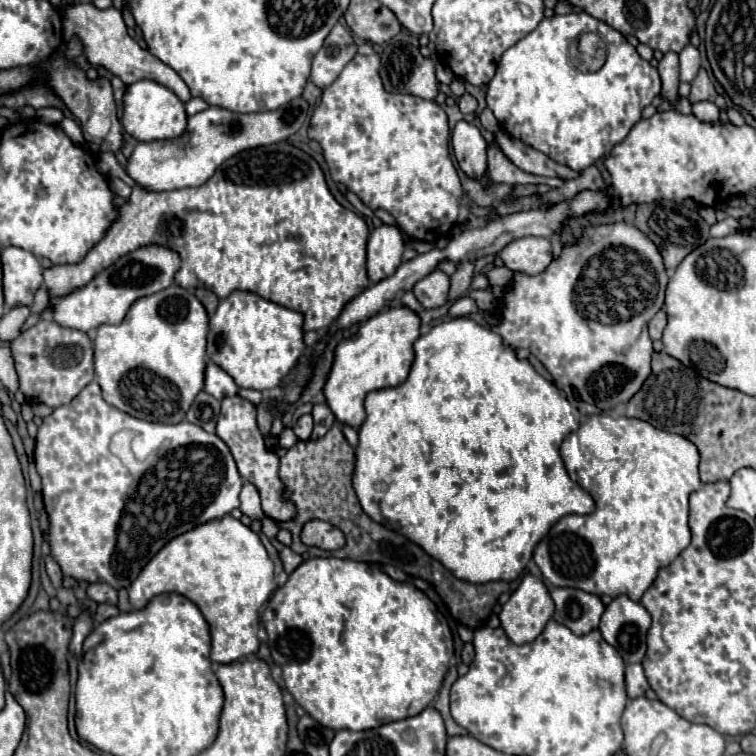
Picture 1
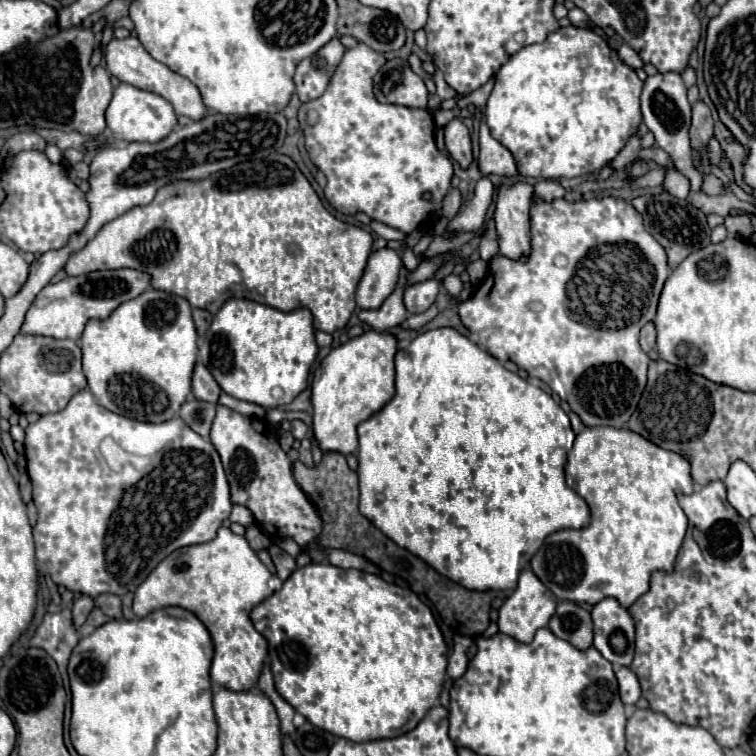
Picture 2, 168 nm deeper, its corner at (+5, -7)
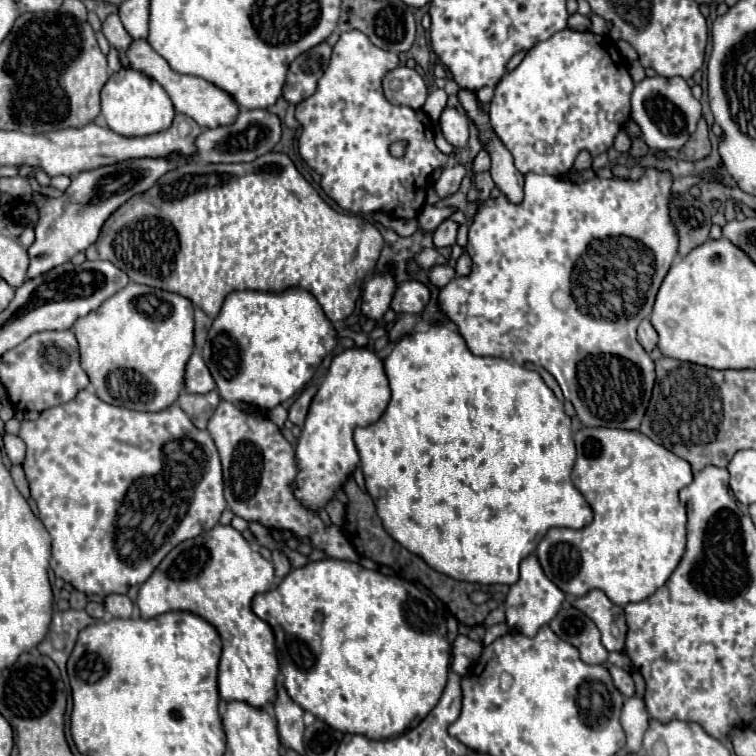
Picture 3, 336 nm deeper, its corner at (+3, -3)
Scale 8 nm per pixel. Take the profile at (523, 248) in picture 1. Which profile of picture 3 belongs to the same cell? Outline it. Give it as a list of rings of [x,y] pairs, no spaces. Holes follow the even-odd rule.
[[[461,91],[459,95],[461,107],[467,111],[467,115],[479,125],[479,133],[481,133],[481,145],[483,149],[487,149],[491,153],[491,177],[497,185],[497,189],[515,205],[519,205],[523,201],[523,183],[525,177],[515,169],[513,165],[513,157],[509,155],[509,151],[503,147],[503,143],[497,139],[497,135],[493,133],[487,113],[483,113],[477,107],[475,95],[471,91]]]

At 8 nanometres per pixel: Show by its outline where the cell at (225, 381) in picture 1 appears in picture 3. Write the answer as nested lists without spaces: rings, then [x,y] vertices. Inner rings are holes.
[[[193,353],[189,363],[187,363],[187,369],[185,369],[185,391],[189,393],[209,393],[213,391],[217,385],[205,365],[205,361],[201,359],[199,353]]]

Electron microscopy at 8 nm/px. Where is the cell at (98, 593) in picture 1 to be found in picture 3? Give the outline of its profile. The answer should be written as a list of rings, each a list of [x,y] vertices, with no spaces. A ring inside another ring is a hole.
[[[107,595],[105,597],[105,609],[111,617],[129,619],[133,613],[133,603],[129,601],[127,595]]]

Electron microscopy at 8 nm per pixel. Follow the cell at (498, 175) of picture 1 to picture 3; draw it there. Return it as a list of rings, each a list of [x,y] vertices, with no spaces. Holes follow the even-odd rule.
[[[445,219],[437,231],[433,233],[433,243],[435,247],[447,247],[447,245],[453,245],[457,241],[457,231],[459,231],[459,225],[453,221],[453,219]]]

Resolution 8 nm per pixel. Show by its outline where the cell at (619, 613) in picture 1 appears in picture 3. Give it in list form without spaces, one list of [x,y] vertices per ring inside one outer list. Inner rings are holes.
[[[593,589],[585,597],[579,597],[573,601],[577,609],[581,609],[601,631],[601,643],[607,651],[625,651],[627,641],[627,623],[623,607],[609,601],[609,597]]]

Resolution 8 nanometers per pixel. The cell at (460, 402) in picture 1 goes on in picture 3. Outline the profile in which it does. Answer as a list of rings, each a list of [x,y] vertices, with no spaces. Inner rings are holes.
[[[435,325],[425,333],[409,333],[405,335],[393,349],[393,353],[385,359],[385,373],[389,377],[391,401],[381,415],[381,419],[367,427],[355,429],[355,445],[361,457],[361,469],[365,475],[365,487],[371,495],[377,515],[383,521],[385,531],[399,541],[405,549],[419,555],[429,567],[439,573],[445,573],[457,581],[467,583],[503,583],[513,585],[519,579],[519,563],[529,557],[537,543],[545,537],[545,533],[553,527],[569,527],[581,529],[593,521],[593,511],[589,503],[583,499],[579,489],[571,481],[571,469],[575,463],[575,443],[571,431],[571,419],[563,411],[563,403],[557,401],[553,391],[543,383],[539,373],[529,371],[521,365],[509,363],[501,357],[479,357],[473,355],[463,339],[463,335],[455,329]]]

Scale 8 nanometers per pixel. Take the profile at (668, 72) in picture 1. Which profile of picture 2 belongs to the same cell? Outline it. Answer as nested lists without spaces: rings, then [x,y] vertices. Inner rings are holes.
[[[657,73],[647,77],[641,91],[641,113],[643,121],[655,137],[655,145],[661,147],[675,163],[675,167],[689,177],[691,191],[699,191],[703,177],[693,169],[691,145],[689,145],[689,125],[691,125],[691,103],[687,101],[687,87],[679,73]]]

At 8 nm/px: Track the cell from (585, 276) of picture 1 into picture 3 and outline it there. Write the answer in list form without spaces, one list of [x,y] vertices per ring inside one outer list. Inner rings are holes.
[[[645,169],[645,175],[639,181],[621,181],[621,179],[601,179],[595,177],[585,183],[571,183],[559,177],[551,175],[537,175],[529,173],[525,175],[525,199],[521,205],[509,203],[503,195],[497,199],[487,199],[485,203],[479,205],[479,211],[475,215],[473,225],[469,227],[469,241],[467,241],[467,253],[473,259],[471,273],[467,277],[455,277],[449,285],[445,285],[439,293],[439,305],[443,313],[459,327],[459,333],[467,341],[467,347],[475,355],[493,355],[501,357],[507,361],[515,363],[533,363],[537,367],[547,369],[563,389],[565,399],[569,399],[577,411],[579,421],[585,427],[619,427],[619,429],[637,429],[641,423],[641,415],[649,403],[649,395],[655,383],[655,367],[649,357],[649,353],[639,345],[637,341],[637,327],[639,323],[651,315],[655,295],[677,255],[677,233],[673,231],[673,225],[669,223],[669,209],[667,201],[671,197],[671,175],[655,171],[655,169]],[[621,253],[631,253],[631,271],[635,275],[623,275],[625,279],[619,277],[623,269],[629,269],[621,263]]]

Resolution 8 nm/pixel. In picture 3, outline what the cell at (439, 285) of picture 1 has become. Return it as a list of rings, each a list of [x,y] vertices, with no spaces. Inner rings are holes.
[[[405,281],[397,287],[391,301],[393,311],[397,313],[421,313],[431,299],[431,289],[419,281]]]

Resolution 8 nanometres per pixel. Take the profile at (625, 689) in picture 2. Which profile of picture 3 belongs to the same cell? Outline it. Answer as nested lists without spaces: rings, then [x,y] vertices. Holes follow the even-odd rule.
[[[609,665],[609,671],[611,671],[615,687],[623,693],[623,697],[633,697],[635,695],[635,683],[633,683],[631,675],[627,671],[615,667],[615,665]]]

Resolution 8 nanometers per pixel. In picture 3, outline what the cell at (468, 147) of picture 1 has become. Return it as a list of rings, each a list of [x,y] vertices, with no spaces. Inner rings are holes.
[[[447,107],[441,113],[441,131],[445,135],[445,139],[455,147],[455,149],[463,149],[467,147],[467,139],[469,139],[469,119],[459,113],[453,107]]]

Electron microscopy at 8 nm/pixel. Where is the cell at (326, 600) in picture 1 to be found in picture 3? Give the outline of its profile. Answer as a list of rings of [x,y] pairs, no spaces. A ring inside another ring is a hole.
[[[321,559],[321,561],[307,563],[305,567],[299,567],[299,569],[291,569],[291,573],[283,579],[283,583],[279,587],[275,587],[273,591],[261,593],[253,599],[253,611],[259,619],[269,623],[275,633],[279,667],[285,677],[285,689],[287,689],[289,697],[297,705],[301,705],[305,711],[313,713],[317,719],[325,721],[329,727],[333,727],[341,733],[363,735],[367,739],[389,739],[407,729],[413,729],[437,705],[437,701],[447,685],[451,645],[447,641],[445,621],[437,613],[437,607],[435,607],[435,601],[431,599],[431,595],[419,591],[413,583],[409,583],[401,577],[387,576],[379,571],[371,571],[371,569],[361,567],[359,563],[349,563],[349,561],[339,561],[339,559]]]

